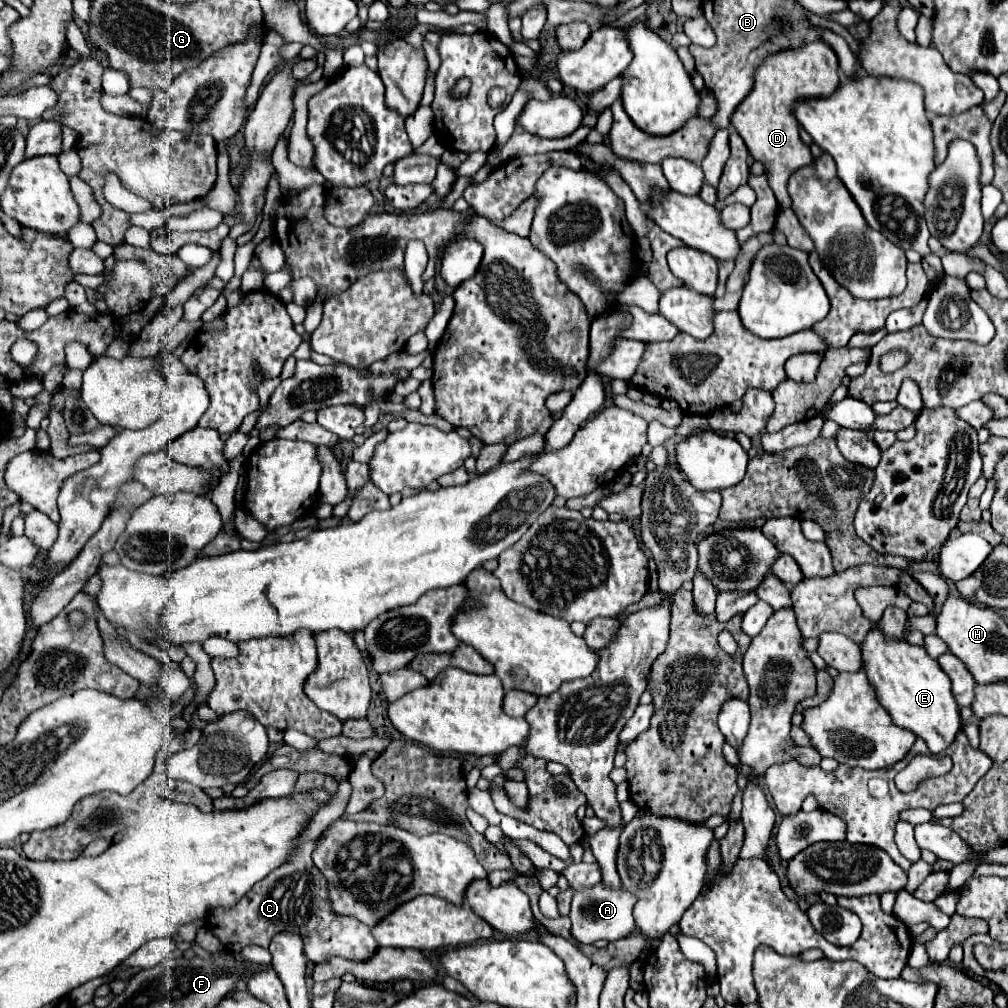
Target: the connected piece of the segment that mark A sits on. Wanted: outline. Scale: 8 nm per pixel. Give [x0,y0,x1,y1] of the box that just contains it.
[571,882,637,944]

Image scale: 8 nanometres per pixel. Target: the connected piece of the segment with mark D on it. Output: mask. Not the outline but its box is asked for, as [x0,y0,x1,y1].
[731,42,839,208]

